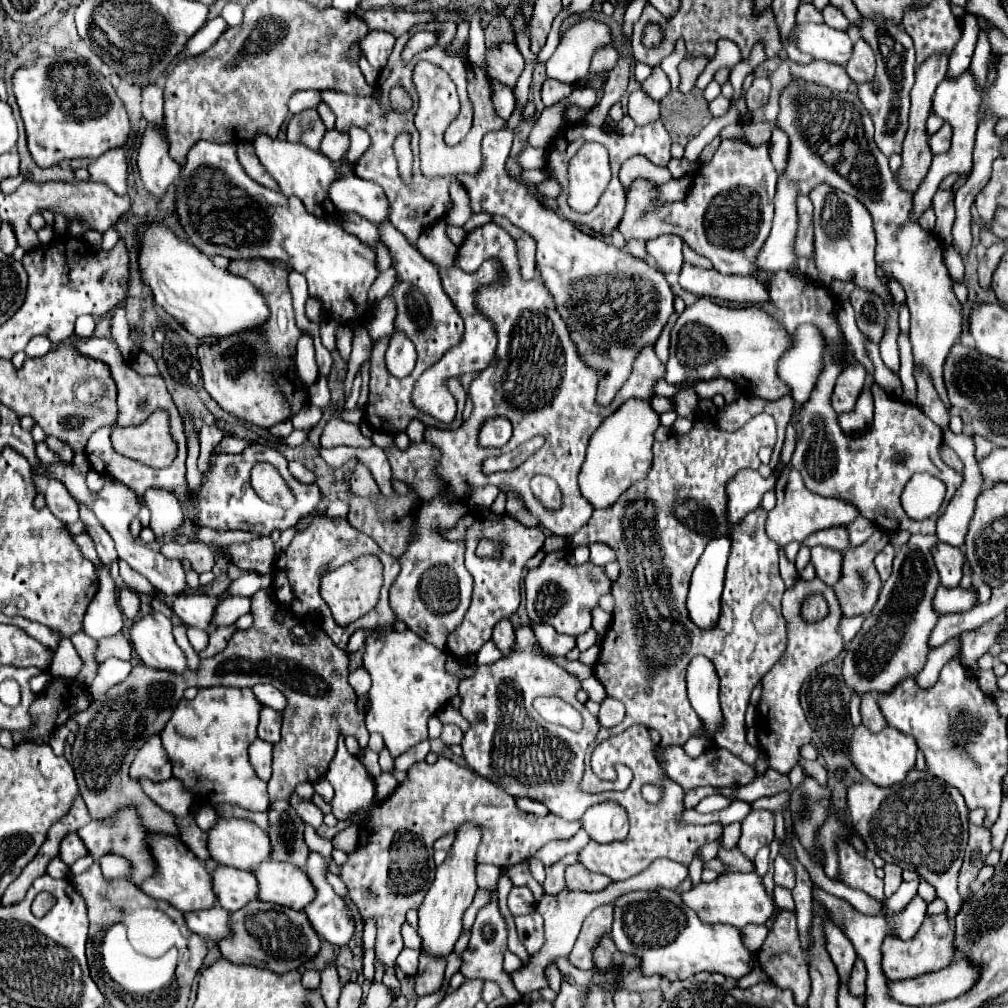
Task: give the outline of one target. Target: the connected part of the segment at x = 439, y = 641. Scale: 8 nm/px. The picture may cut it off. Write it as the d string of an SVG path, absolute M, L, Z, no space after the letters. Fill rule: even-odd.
M442 495L424 501L418 511L418 537L398 559L402 571L390 587L390 609L396 619L404 621L408 629L440 649L446 645L448 633L462 623L470 607L472 575L464 567L466 545L462 541L452 543L442 539L434 527L452 527L462 515L464 505L454 503L454 507L446 507L446 499L442 499Z

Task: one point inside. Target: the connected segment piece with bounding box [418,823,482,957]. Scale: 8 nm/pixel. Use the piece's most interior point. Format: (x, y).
(440, 925)

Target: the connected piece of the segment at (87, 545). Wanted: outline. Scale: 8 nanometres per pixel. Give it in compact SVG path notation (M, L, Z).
M86 533L74 535L72 539L74 539L74 543L78 543L78 547L80 547L80 551L82 551L82 555L84 555L86 559L90 559L92 563L98 563L98 561L100 561L100 559L98 559L98 555L96 555L94 543L92 543L92 539L90 539Z

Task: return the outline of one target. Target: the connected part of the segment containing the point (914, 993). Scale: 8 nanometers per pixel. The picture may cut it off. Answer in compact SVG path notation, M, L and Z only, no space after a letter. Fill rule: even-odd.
M958 959L950 967L944 967L942 971L926 973L914 979L902 979L902 981L888 981L890 997L896 999L902 1005L936 1005L946 999L954 999L968 991L976 979L980 969L974 967L968 959Z

